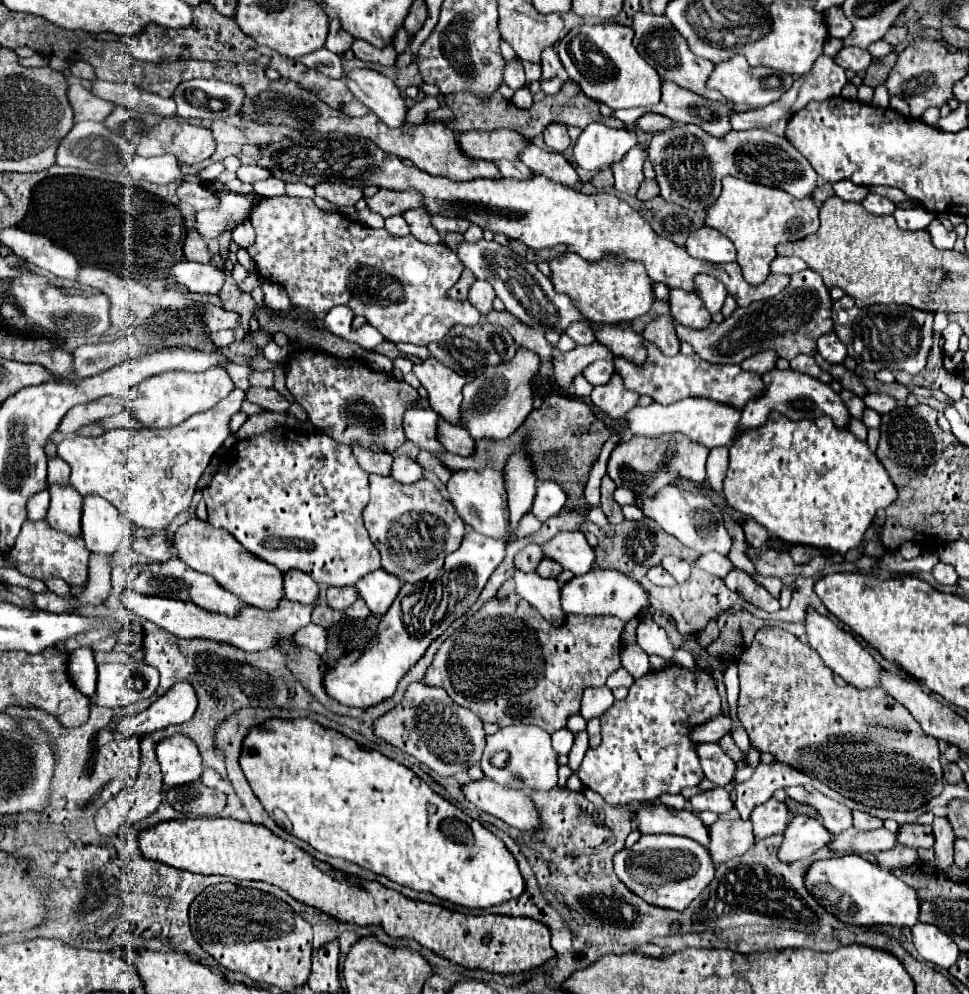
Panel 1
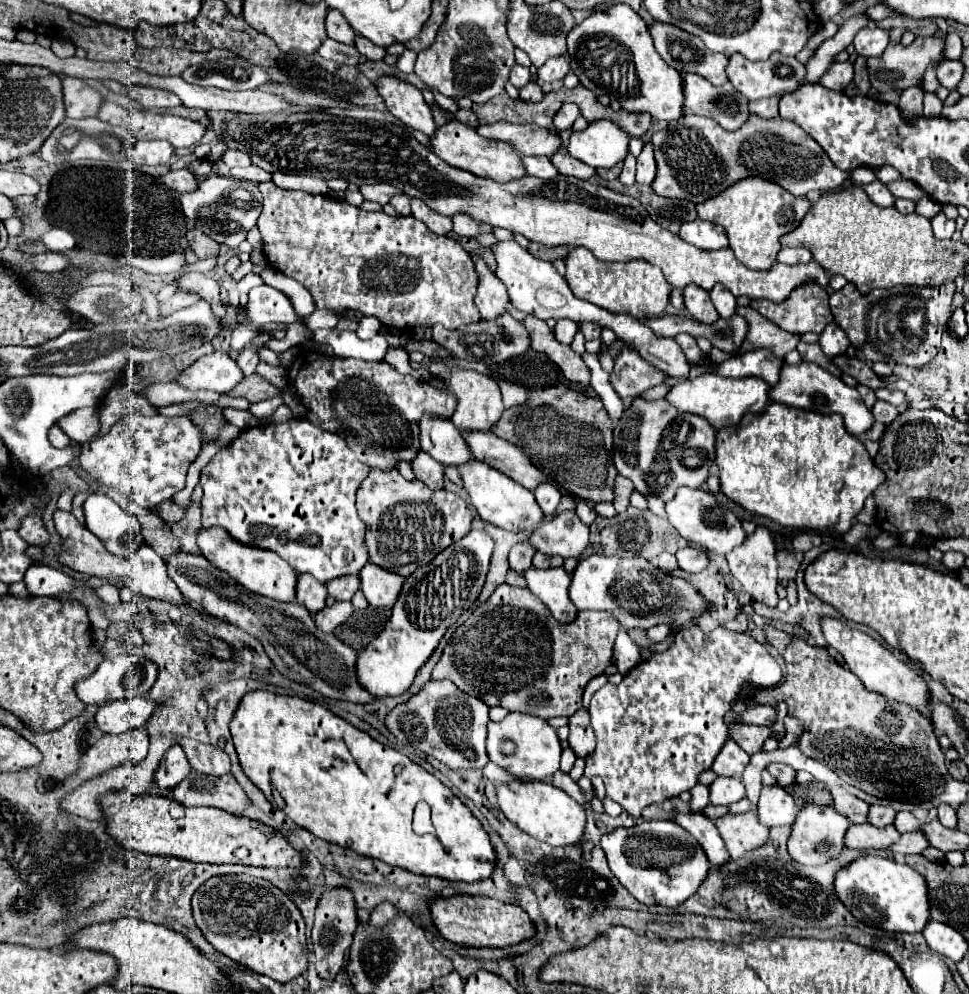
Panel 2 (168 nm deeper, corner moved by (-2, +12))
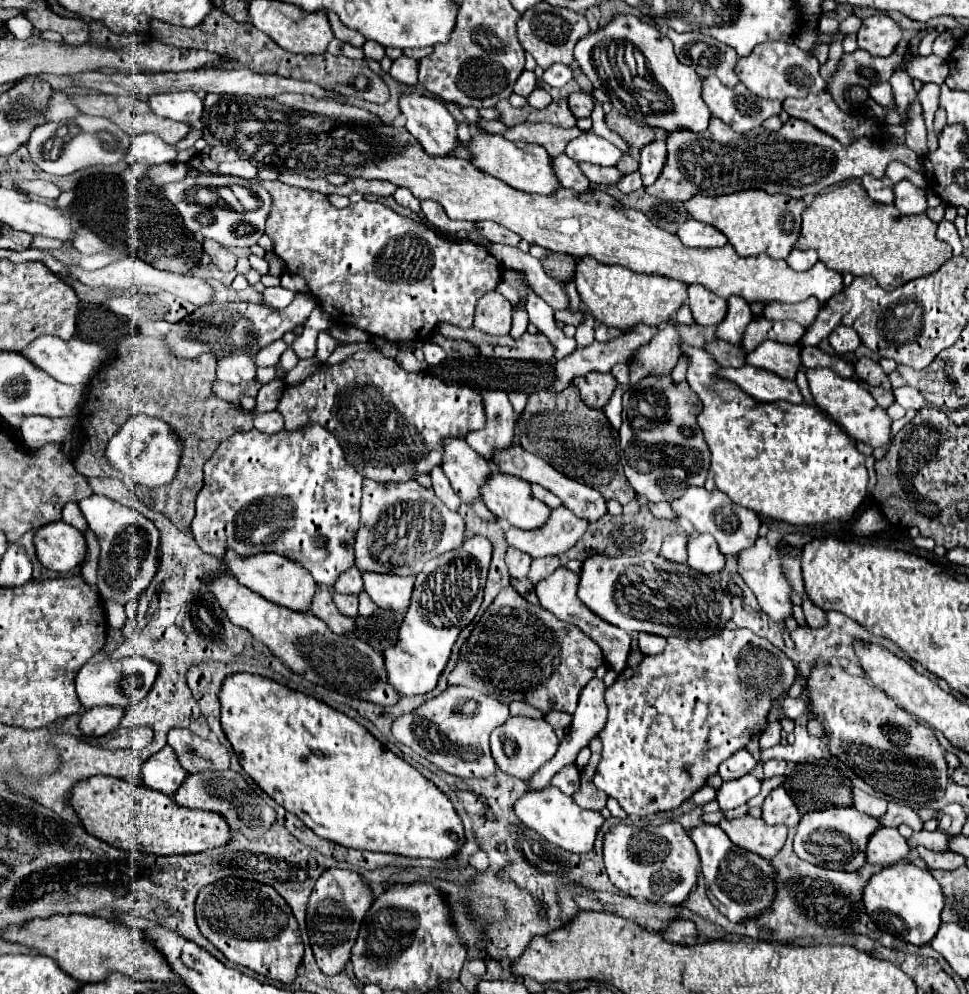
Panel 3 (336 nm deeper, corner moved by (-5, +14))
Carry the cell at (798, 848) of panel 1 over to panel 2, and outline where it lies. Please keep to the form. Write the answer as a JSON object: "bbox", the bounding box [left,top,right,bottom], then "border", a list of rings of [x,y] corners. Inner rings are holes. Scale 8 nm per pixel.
{"bbox":[787,805,851,865],"border":[[[807,805],[805,809],[799,811],[799,815],[793,823],[793,831],[787,841],[789,855],[801,865],[819,865],[819,863],[827,863],[831,859],[837,859],[845,847],[843,837],[847,833],[849,825],[851,825],[849,819],[843,817],[841,813],[837,813],[835,807]]]}

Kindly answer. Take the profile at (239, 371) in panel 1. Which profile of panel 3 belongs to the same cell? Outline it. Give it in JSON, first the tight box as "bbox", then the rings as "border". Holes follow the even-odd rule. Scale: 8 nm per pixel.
{"bbox":[276,347,298,373],"border":[[[288,347],[288,349],[282,353],[282,357],[280,357],[280,361],[278,361],[276,367],[278,367],[282,373],[288,373],[290,369],[296,367],[296,363],[298,363],[298,355]]]}

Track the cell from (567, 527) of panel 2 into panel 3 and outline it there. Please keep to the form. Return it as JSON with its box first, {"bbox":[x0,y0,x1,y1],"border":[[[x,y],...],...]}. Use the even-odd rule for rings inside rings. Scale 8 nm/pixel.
{"bbox":[506,507,588,557],"border":[[[556,507],[550,513],[550,519],[534,531],[510,527],[506,531],[506,541],[510,547],[516,547],[532,557],[562,555],[564,551],[572,549],[578,543],[586,529],[588,529],[586,519],[578,519],[566,507]]]}

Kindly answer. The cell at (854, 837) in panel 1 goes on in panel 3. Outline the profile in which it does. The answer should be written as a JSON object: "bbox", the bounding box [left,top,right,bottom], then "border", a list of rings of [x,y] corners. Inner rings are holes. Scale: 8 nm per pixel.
{"bbox":[866,827,910,867],"border":[[[880,827],[870,835],[870,841],[866,845],[866,861],[882,867],[904,861],[908,853],[910,847],[906,845],[906,839],[898,833],[898,829]]]}

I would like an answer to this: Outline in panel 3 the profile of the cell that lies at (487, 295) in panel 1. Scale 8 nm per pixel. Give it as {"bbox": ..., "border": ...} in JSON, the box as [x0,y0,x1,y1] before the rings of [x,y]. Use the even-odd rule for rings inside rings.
{"bbox":[474,291,512,335],"border":[[[490,291],[478,299],[474,327],[490,335],[504,335],[510,331],[510,317],[512,317],[510,311],[512,311],[510,301],[502,293]]]}

